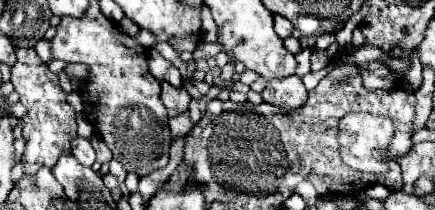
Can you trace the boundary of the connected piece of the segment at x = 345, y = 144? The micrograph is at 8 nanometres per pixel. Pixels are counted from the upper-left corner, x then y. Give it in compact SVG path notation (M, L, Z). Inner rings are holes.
M349 113L339 121L339 153L345 165L349 165L355 171L367 171L367 173L381 173L385 171L385 163L381 165L373 155L371 147L385 151L385 135L393 135L393 123L387 117L377 117L369 113Z

